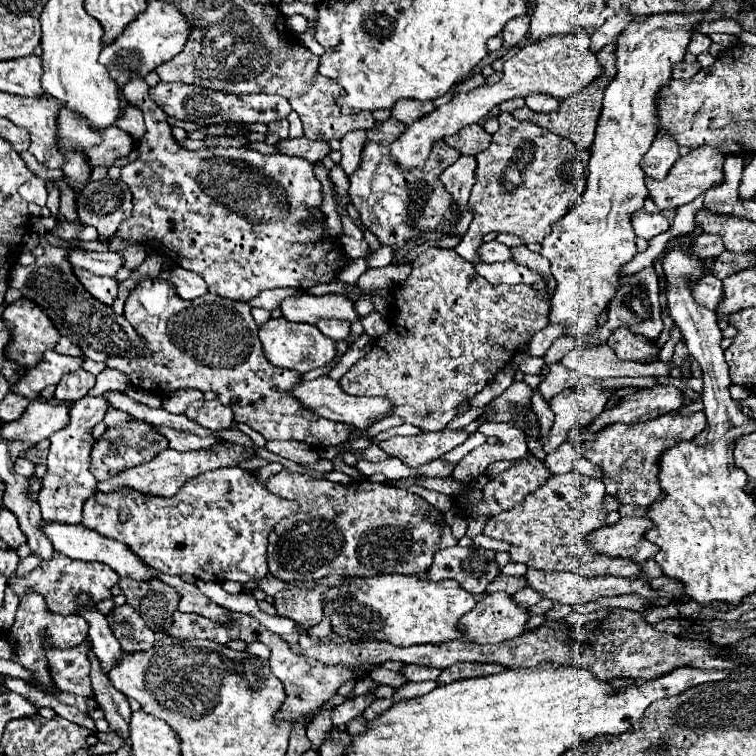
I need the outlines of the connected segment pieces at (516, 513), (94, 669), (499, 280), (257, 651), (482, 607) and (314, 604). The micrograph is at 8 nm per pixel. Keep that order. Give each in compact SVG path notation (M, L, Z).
M575 470L565 474L553 474L543 486L539 486L521 506L515 506L509 512L493 516L483 534L499 538L511 544L511 562L525 562L527 566L541 570L571 570L581 576L599 576L613 574L623 578L637 578L641 566L635 562L625 562L623 558L605 558L595 550L585 546L585 534L603 526L605 510L601 500L605 496L605 486L601 480L587 478Z
M89 648L87 658L91 662L91 684L93 684L93 692L95 698L99 702L99 706L105 710L105 720L109 722L111 730L119 730L123 736L129 734L129 718L131 718L131 708L129 708L129 700L113 690L105 670L97 664L101 664L101 660L95 658L93 648Z
M497 262L489 266L477 264L477 272L487 278L491 284L535 284L539 280L547 280L537 270L531 270L527 266L515 264L515 262Z
M259 642L247 644L247 652L249 652L251 656L257 656L257 658L261 658L261 660L269 660L269 656L271 656L269 648L267 648L265 644L259 644Z
M495 592L479 600L477 606L461 618L461 626L465 626L465 640L497 644L523 634L529 618L529 608L519 606L511 594Z
M293 584L291 588L275 594L277 614L311 628L323 620L323 594L327 590L327 584L315 584L313 588L301 588L301 584Z

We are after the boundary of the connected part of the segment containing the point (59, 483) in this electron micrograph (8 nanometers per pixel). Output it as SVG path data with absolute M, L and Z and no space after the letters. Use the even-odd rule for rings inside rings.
M85 396L69 408L71 422L65 430L53 434L49 456L47 456L47 474L41 482L41 490L37 494L37 502L41 506L43 520L57 520L67 524L79 524L81 522L81 508L85 500L95 494L97 480L89 472L91 464L91 448L95 444L91 432L95 424L99 424L109 408L109 402L105 402L103 396Z

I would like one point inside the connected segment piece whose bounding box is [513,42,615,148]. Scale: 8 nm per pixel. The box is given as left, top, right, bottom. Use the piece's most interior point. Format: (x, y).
(576, 117)

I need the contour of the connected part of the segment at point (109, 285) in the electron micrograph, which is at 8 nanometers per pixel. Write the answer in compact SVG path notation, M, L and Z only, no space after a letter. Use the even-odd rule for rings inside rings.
M75 268L75 274L77 278L81 280L81 284L95 294L97 300L105 302L105 304L113 304L117 300L117 282L113 278L101 278L101 276L95 276L91 272L85 272L81 268Z

